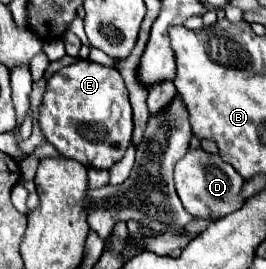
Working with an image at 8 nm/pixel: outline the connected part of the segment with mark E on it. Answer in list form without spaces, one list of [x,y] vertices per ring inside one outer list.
[[[76,60],[60,68],[46,82],[46,92],[38,108],[38,124],[46,140],[66,158],[92,168],[112,168],[132,140],[132,108],[126,86],[116,68]]]

